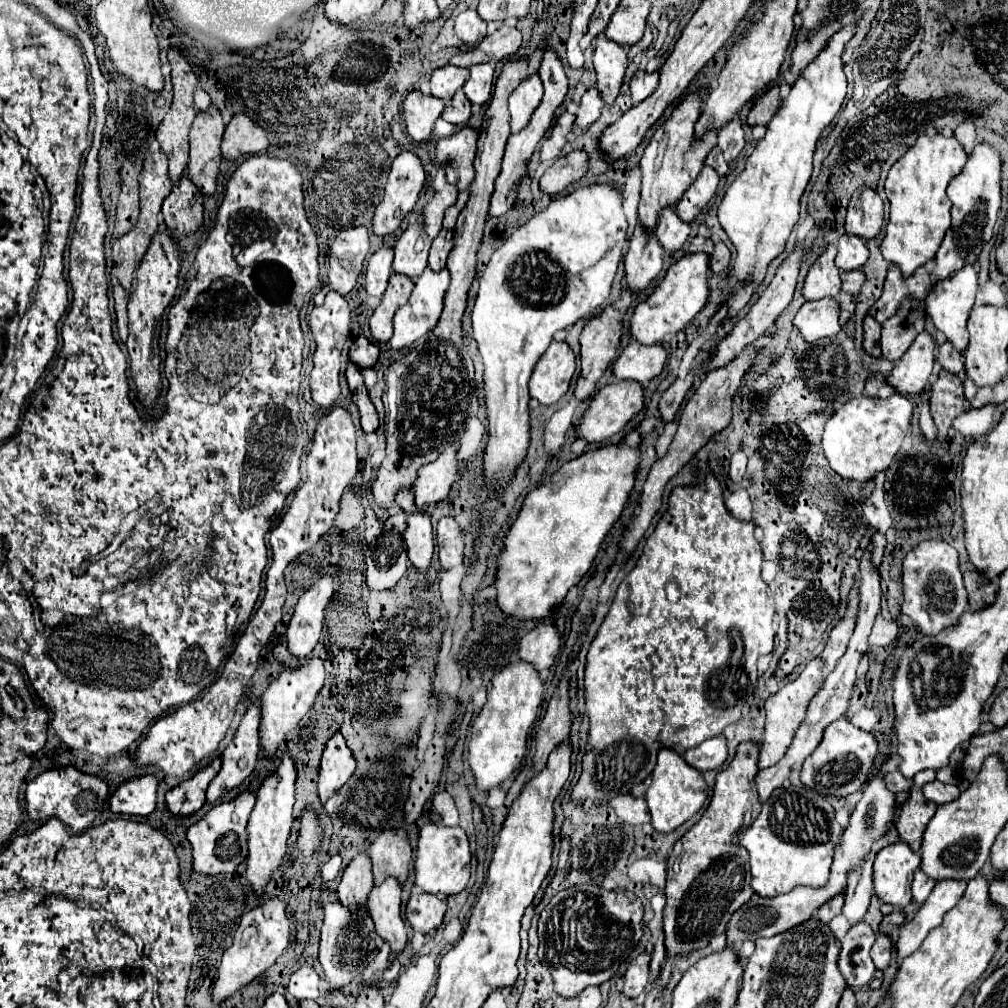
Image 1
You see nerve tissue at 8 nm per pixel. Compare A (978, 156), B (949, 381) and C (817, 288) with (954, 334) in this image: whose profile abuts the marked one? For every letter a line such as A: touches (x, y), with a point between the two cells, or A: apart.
A: touches (954, 271)
B: apart
C: apart

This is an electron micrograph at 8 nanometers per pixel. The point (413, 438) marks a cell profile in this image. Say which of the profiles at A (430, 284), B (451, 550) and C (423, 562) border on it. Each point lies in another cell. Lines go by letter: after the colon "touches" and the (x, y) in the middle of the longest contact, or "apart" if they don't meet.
A: touches (440, 313)
B: apart
C: touches (397, 496)

